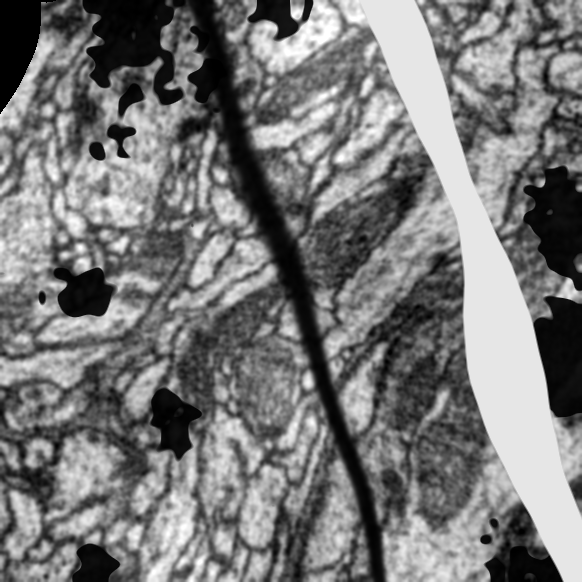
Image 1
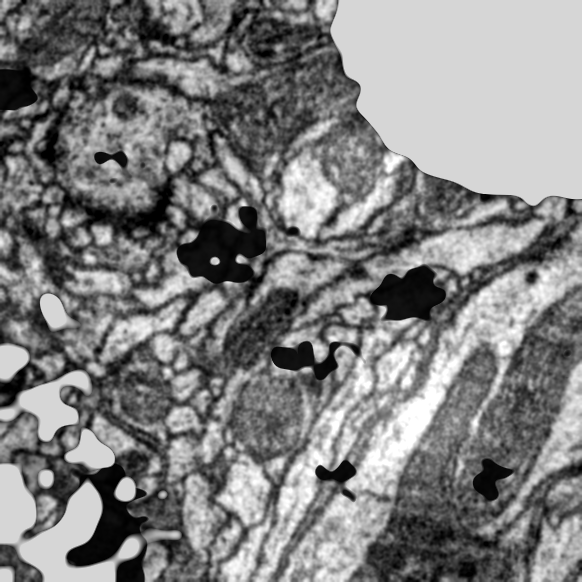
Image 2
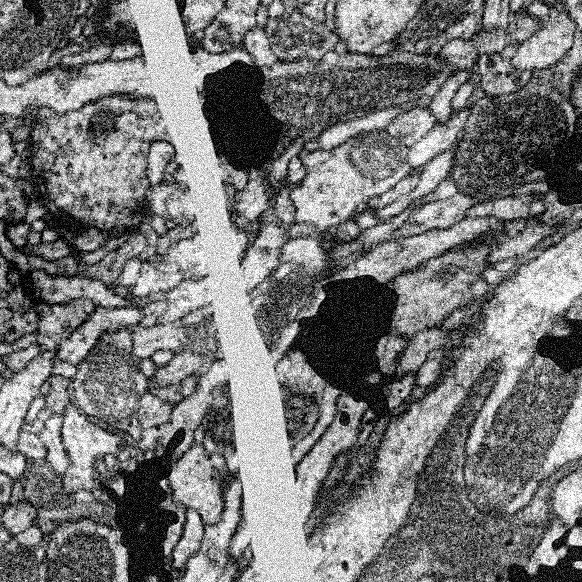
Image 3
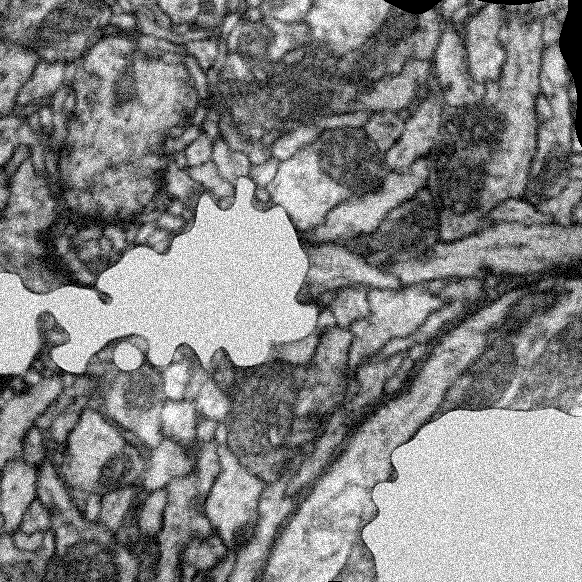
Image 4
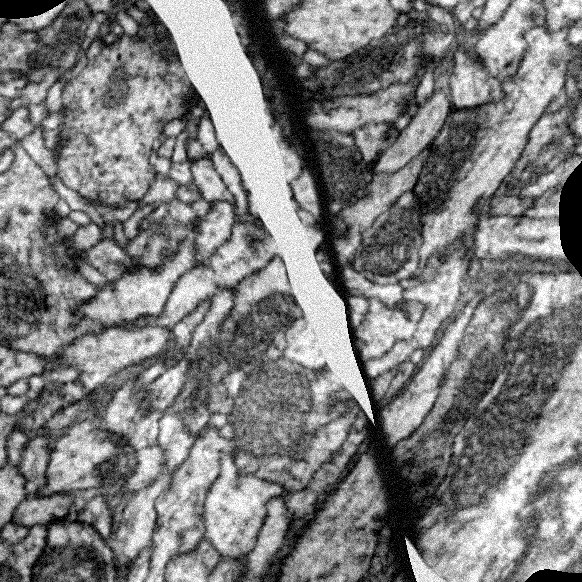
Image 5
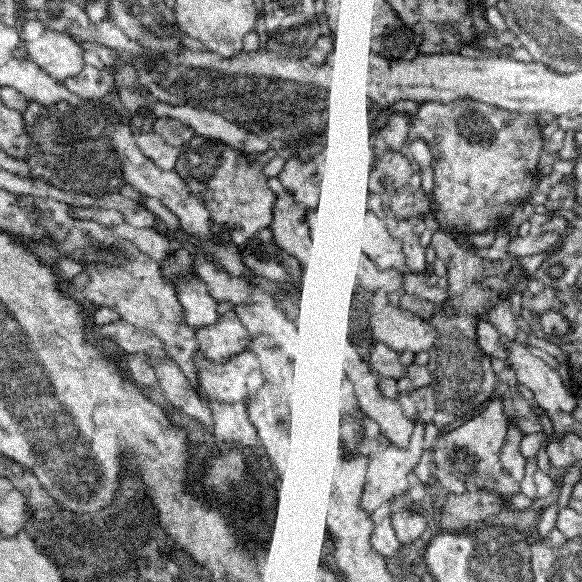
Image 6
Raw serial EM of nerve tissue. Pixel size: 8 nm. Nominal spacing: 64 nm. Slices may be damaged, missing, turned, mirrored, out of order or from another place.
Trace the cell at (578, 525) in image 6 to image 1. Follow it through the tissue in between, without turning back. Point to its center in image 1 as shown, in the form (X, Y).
(79, 524)

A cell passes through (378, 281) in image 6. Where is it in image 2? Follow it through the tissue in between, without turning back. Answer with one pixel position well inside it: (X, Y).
(206, 306)

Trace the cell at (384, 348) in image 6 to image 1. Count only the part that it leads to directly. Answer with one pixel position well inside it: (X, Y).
(137, 399)

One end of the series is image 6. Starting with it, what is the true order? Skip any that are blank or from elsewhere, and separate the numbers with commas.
6, 3, 2, 4, 5, 1

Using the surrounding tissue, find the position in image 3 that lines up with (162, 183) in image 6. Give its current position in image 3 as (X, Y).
(420, 181)

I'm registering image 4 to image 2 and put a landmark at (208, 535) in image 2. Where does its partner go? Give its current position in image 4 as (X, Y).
(186, 541)

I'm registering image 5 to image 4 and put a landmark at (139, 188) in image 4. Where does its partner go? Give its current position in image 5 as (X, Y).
(136, 179)

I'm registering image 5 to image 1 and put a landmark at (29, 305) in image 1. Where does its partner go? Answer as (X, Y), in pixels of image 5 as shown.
(47, 288)

